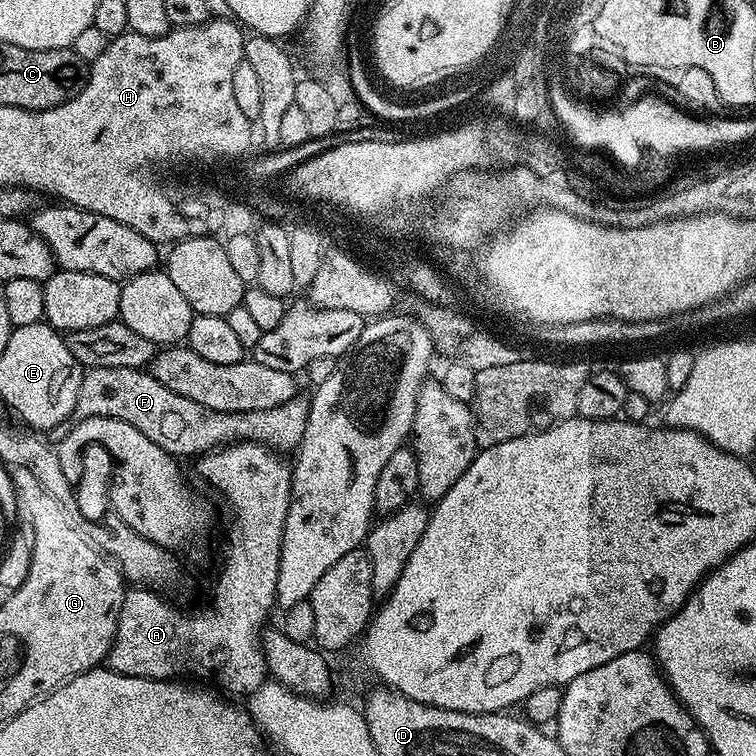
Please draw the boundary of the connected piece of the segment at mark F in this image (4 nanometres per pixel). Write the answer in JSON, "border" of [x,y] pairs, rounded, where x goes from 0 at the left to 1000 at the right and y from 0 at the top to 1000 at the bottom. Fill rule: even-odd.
{"border":[[[119,487],[112,491],[108,511],[103,511],[103,532],[95,550],[101,556],[165,556],[177,563],[177,569],[193,574],[198,585],[214,590],[214,595],[234,606],[263,606],[271,598],[284,598],[287,593],[315,587],[320,582],[349,587],[372,601],[386,601],[396,594],[405,574],[407,532],[406,522],[392,521],[384,532],[373,532],[373,537],[357,537],[357,542],[278,542],[278,537],[257,532],[257,526],[241,526],[241,521],[230,521],[230,516],[214,511],[214,505],[209,505],[200,491],[183,487]]]}

